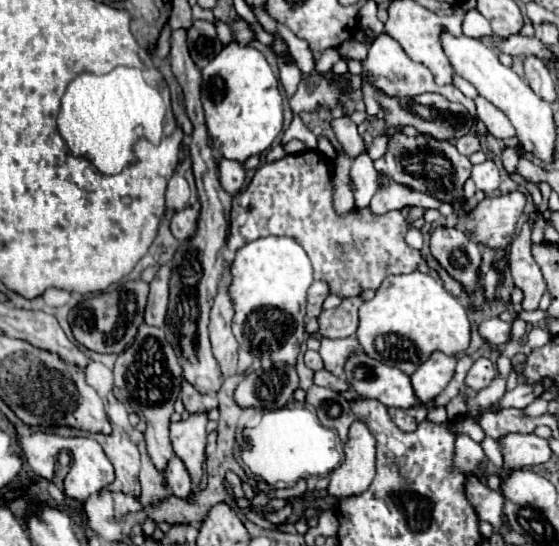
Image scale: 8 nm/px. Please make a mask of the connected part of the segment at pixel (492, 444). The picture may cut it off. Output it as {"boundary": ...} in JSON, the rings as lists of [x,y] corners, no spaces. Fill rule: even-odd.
{"boundary":[[[486,436],[486,438],[482,440],[482,448],[486,450],[486,458],[488,458],[496,468],[502,468],[502,452],[500,452],[500,444],[498,444],[494,438]]]}

